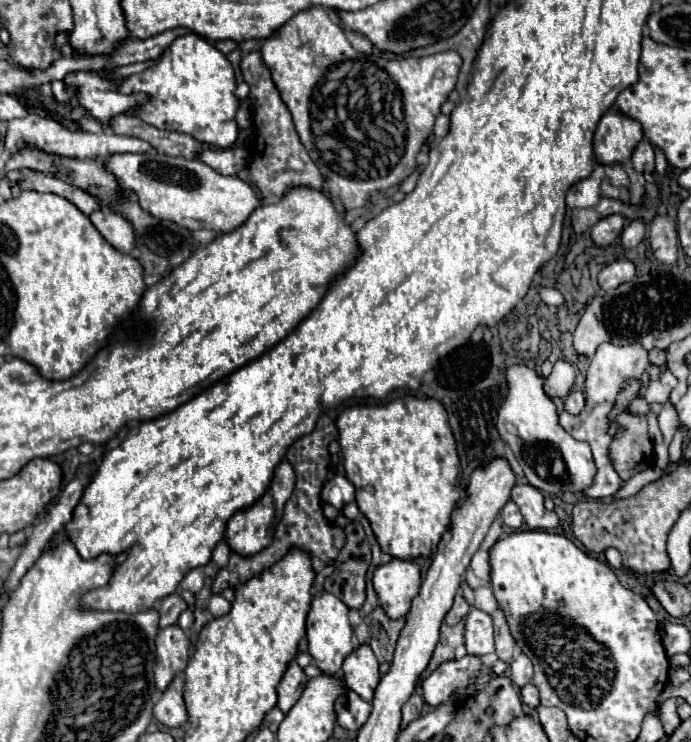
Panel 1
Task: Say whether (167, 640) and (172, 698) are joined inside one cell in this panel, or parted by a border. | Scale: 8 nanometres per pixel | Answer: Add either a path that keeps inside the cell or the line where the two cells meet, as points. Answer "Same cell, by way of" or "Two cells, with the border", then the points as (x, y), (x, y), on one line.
Two cells, with the border (158, 694), (164, 693), (164, 690), (168, 688), (170, 682), (172, 682), (172, 680), (174, 679), (174, 676), (177, 673), (183, 672)

